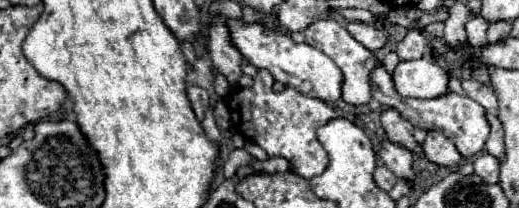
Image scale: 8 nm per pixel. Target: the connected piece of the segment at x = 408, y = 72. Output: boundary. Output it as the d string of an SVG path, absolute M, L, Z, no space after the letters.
M421 58L421 60L401 60L393 70L395 90L401 96L411 98L437 98L447 92L449 76L447 72Z

